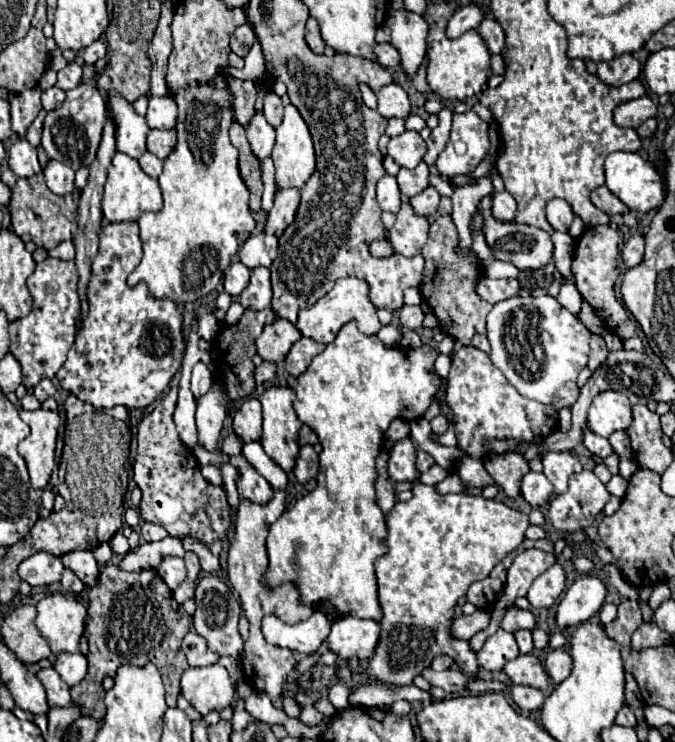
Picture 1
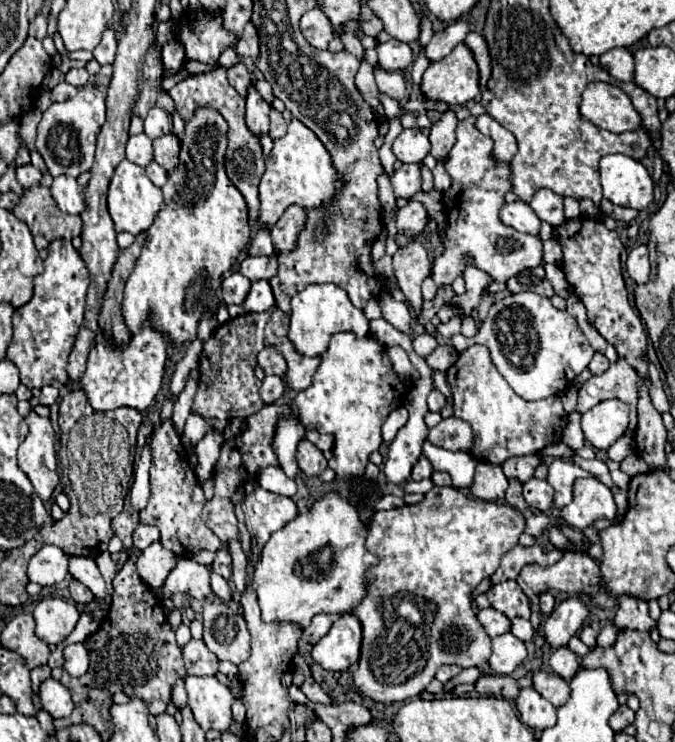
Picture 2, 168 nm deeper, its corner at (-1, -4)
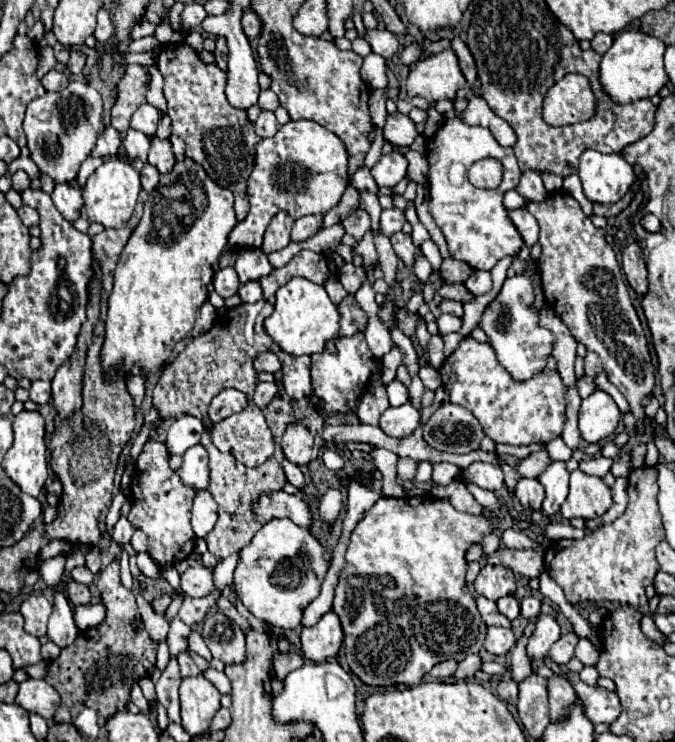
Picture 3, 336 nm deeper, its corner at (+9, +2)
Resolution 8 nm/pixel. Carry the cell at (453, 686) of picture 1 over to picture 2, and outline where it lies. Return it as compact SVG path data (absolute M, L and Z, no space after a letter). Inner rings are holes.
M489 675L475 681L475 691L481 695L503 697L507 701L515 701L519 697L519 685L513 677L507 675Z

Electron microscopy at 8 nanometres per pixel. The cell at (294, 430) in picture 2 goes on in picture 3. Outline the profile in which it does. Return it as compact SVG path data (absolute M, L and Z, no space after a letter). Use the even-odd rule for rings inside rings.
M283 459L283 471L285 471L285 477L287 477L287 481L291 485L295 485L297 489L303 487L303 473L301 473L301 469L295 463Z

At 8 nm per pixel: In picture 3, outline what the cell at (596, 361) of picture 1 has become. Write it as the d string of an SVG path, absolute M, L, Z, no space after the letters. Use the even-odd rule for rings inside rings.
M587 351L587 355L585 355L585 375L595 377L601 371L603 371L603 365L601 365L599 355L593 353L593 351Z

